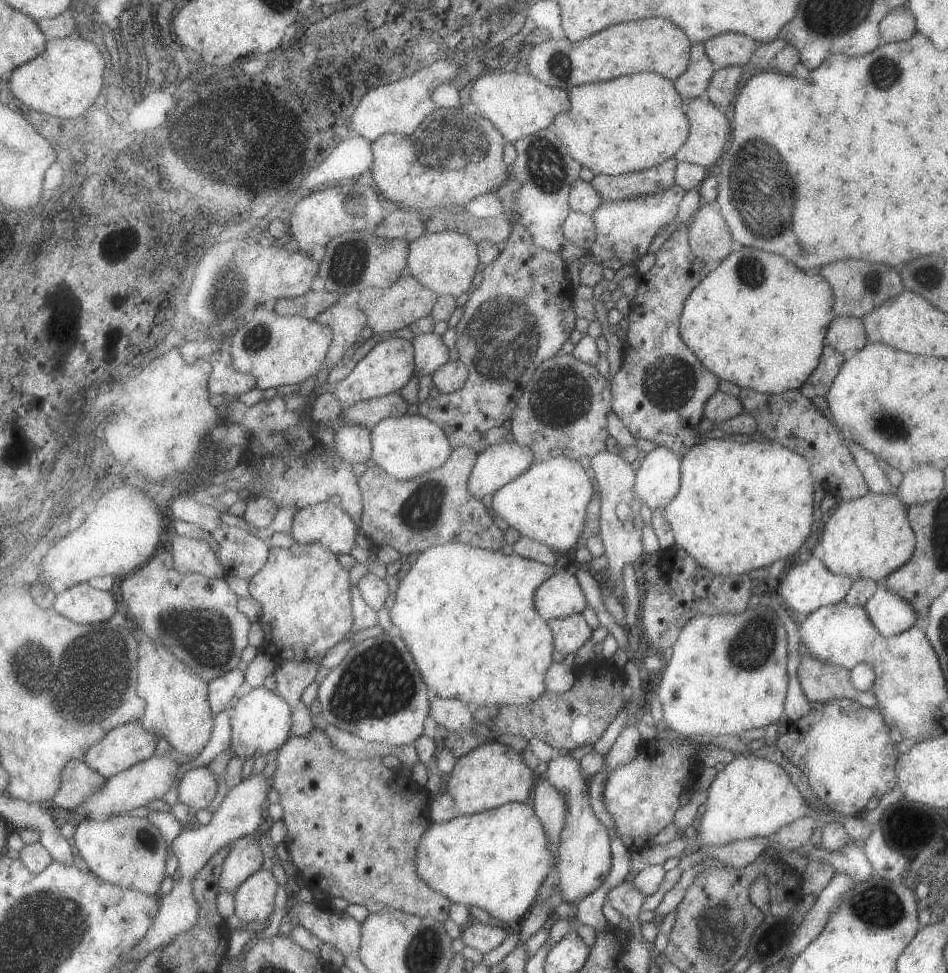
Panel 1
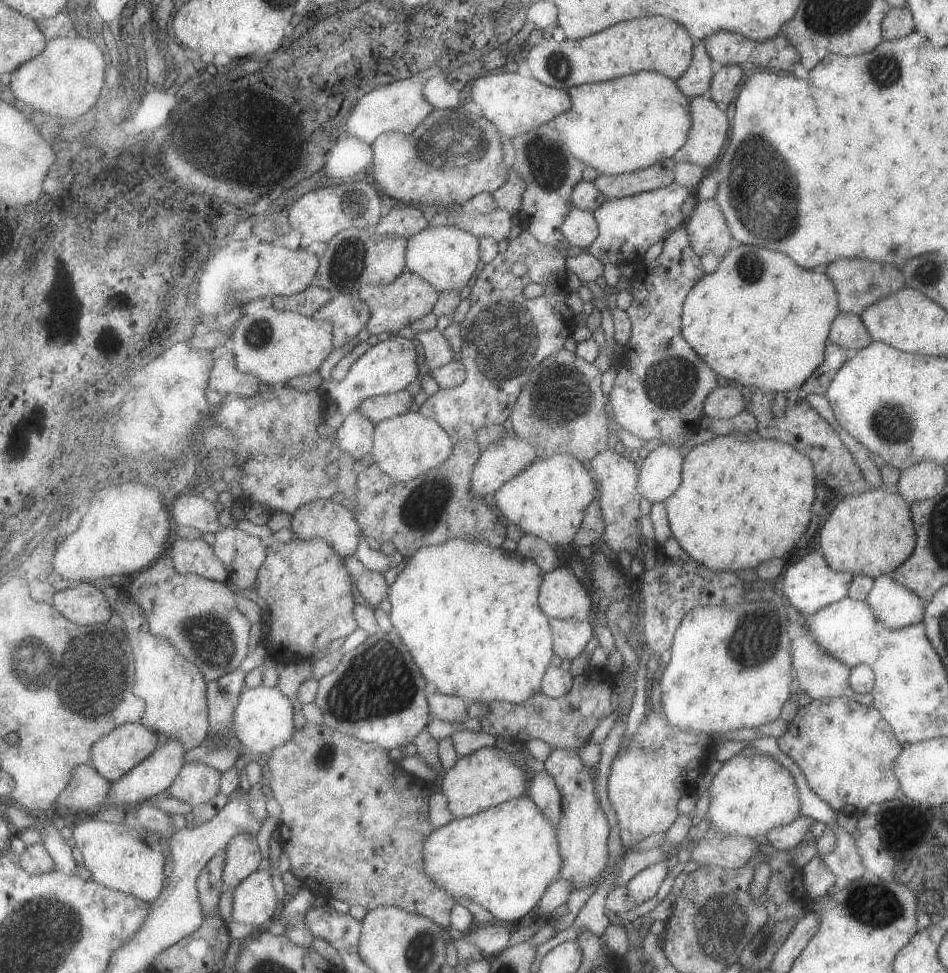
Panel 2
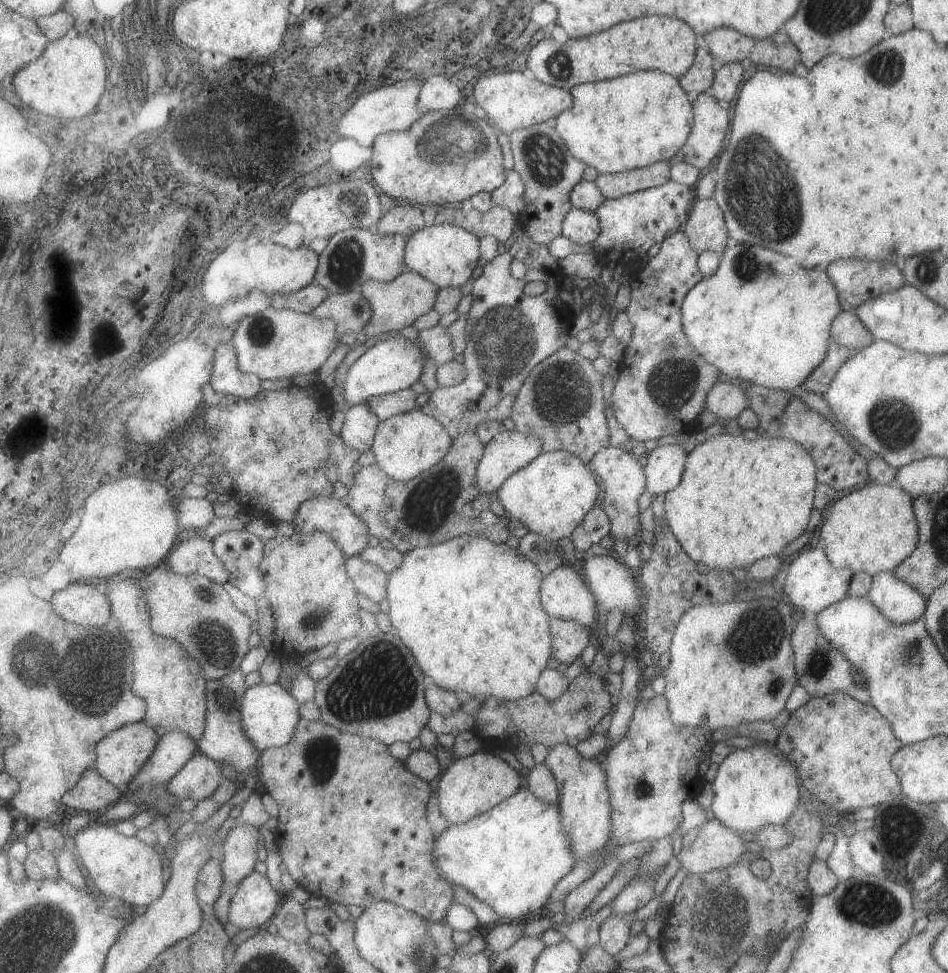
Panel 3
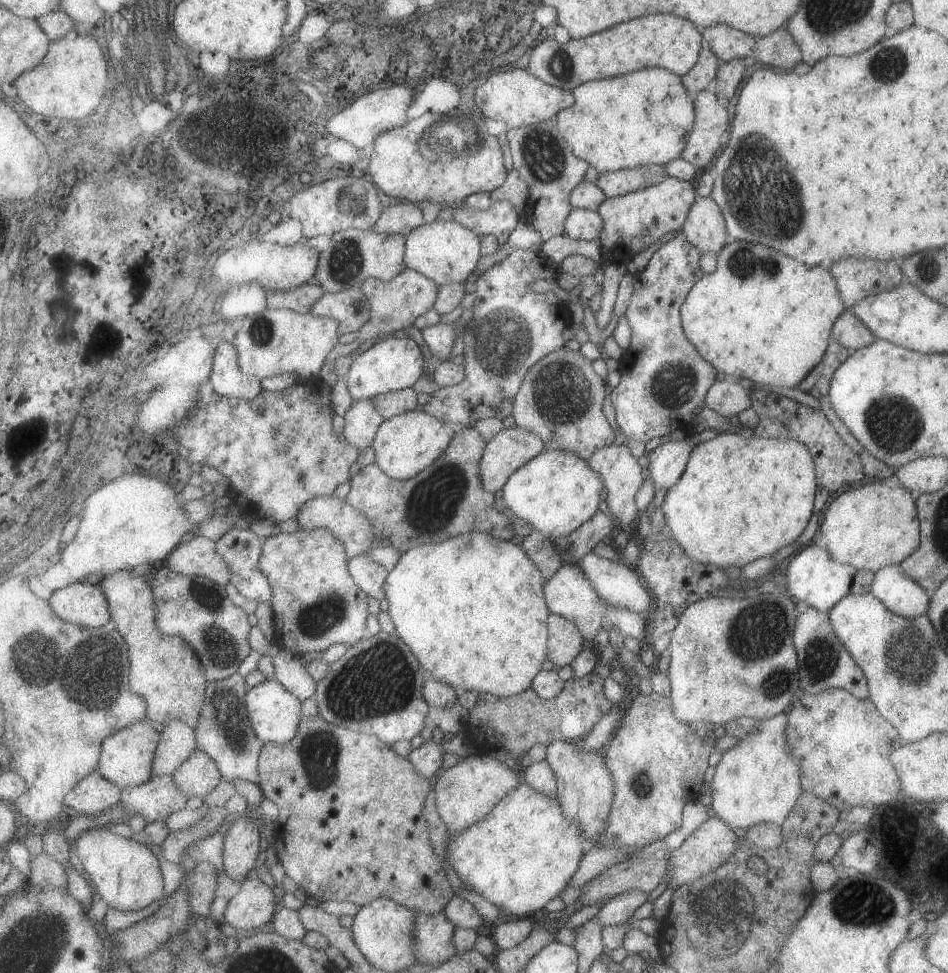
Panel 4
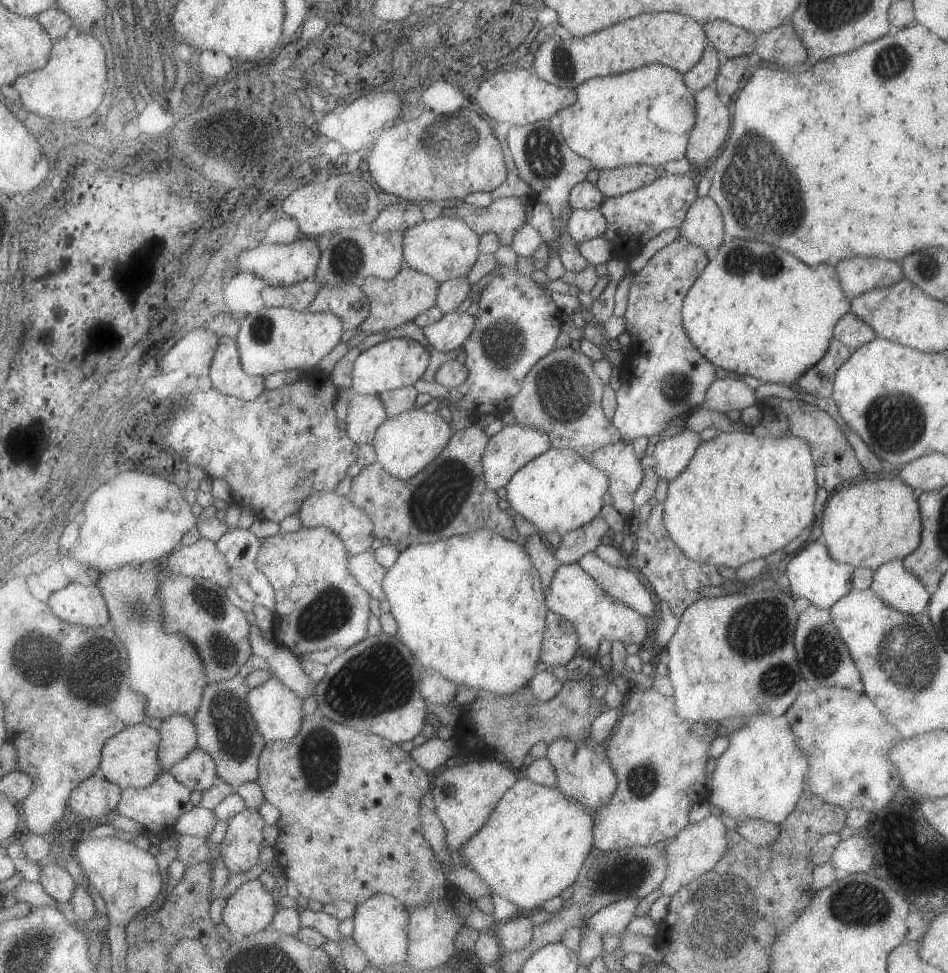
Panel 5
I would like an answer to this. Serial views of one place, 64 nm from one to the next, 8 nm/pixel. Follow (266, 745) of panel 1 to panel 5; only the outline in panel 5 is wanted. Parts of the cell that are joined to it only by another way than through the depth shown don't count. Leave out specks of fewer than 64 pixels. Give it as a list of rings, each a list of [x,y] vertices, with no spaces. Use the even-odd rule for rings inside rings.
[[[277,676],[271,677],[265,684],[250,689],[248,703],[257,728],[267,741],[287,741],[300,733],[304,716],[303,699],[287,688]]]

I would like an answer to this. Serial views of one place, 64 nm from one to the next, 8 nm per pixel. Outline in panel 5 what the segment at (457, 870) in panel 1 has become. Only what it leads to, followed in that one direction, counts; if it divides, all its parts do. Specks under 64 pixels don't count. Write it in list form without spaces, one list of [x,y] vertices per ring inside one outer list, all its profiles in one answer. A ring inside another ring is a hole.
[[[525,774],[524,777],[525,778],[519,779],[512,789],[508,790],[508,793],[500,800],[497,808],[491,813],[489,820],[485,822],[477,834],[474,834],[468,842],[462,846],[460,852],[462,853],[464,864],[466,865],[463,867],[475,872],[493,895],[499,896],[512,903],[516,907],[518,914],[533,916],[533,914],[541,909],[541,906],[543,906],[547,900],[551,900],[551,898],[555,898],[555,896],[559,896],[559,894],[563,894],[563,890],[567,890],[567,888],[571,885],[575,885],[577,880],[579,880],[581,872],[583,872],[583,868],[589,858],[589,853],[593,849],[592,828],[595,824],[592,822],[591,811],[585,805],[568,799],[564,793],[560,791],[558,786],[544,787],[539,783],[533,782],[527,774]]]

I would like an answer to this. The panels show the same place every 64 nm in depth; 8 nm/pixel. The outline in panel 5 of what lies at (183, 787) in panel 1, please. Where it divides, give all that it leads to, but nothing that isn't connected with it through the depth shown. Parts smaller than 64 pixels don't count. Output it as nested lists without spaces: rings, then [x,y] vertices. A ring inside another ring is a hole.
[[[199,746],[187,758],[180,760],[172,768],[172,773],[189,790],[199,790],[201,793],[222,780],[216,759]]]

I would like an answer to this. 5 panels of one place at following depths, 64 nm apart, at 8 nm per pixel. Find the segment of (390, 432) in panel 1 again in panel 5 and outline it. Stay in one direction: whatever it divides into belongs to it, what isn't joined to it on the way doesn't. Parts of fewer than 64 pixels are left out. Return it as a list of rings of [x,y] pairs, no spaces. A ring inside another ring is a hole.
[[[417,406],[399,416],[389,417],[377,431],[374,445],[378,461],[398,479],[409,480],[429,466],[447,448],[454,435],[445,411],[428,413]]]

